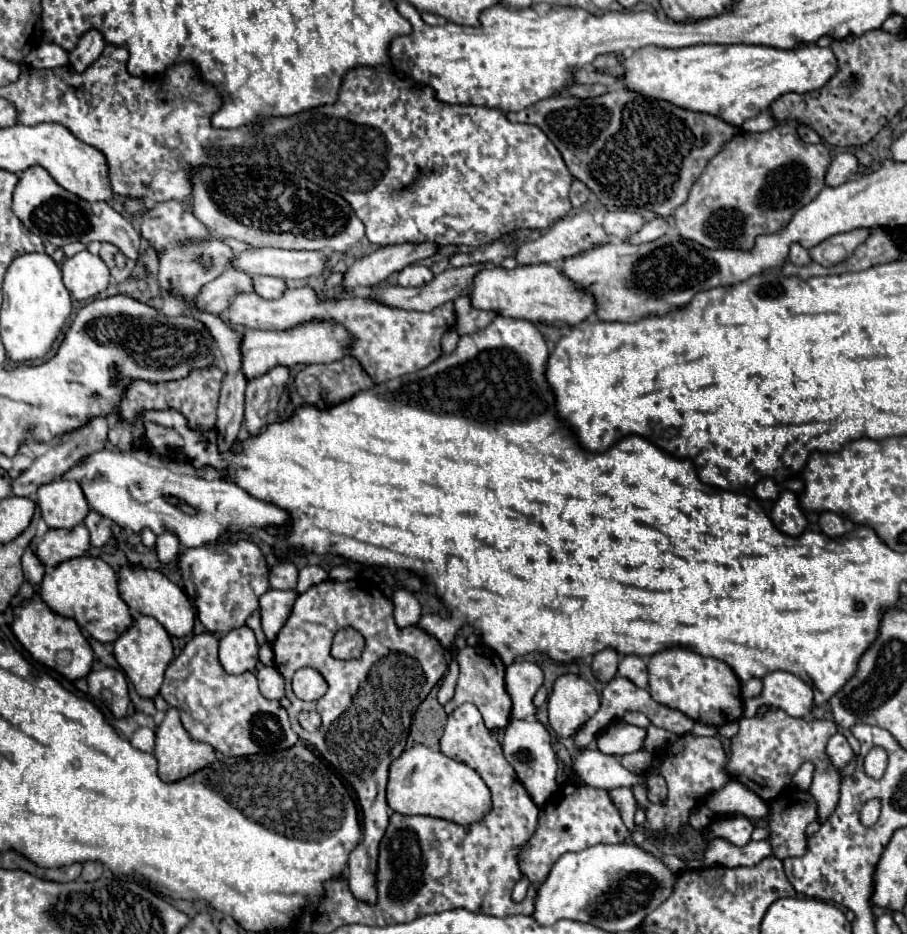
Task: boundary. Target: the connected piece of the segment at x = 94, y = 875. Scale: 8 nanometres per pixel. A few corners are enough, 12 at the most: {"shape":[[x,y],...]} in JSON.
{"shape":[[98,861],[84,863],[82,879],[96,881],[104,869]]}

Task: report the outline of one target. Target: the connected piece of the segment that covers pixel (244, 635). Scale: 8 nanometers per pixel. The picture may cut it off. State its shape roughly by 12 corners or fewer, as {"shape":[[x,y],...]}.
{"shape":[[240,627],[220,639],[226,673],[254,671],[258,641]]}

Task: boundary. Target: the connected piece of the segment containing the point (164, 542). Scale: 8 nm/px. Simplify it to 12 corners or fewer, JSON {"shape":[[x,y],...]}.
{"shape":[[172,533],[158,535],[156,551],[162,563],[176,561],[180,541]]}

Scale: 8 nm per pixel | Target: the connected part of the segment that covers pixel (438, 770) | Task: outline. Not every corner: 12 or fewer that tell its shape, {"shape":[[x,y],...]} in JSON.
{"shape":[[414,745],[390,765],[388,807],[470,825],[492,795],[468,765]]}

